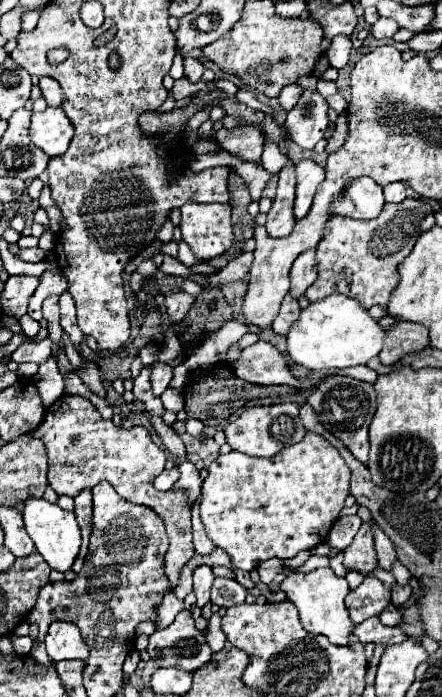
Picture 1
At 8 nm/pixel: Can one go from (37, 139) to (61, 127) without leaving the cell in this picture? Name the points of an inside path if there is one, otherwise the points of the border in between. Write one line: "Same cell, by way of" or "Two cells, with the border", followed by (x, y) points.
Same cell, by way of (49, 136)

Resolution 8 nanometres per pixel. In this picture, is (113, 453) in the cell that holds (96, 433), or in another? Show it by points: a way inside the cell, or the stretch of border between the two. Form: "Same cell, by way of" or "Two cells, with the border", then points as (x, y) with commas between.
Same cell, by way of (112, 447)

